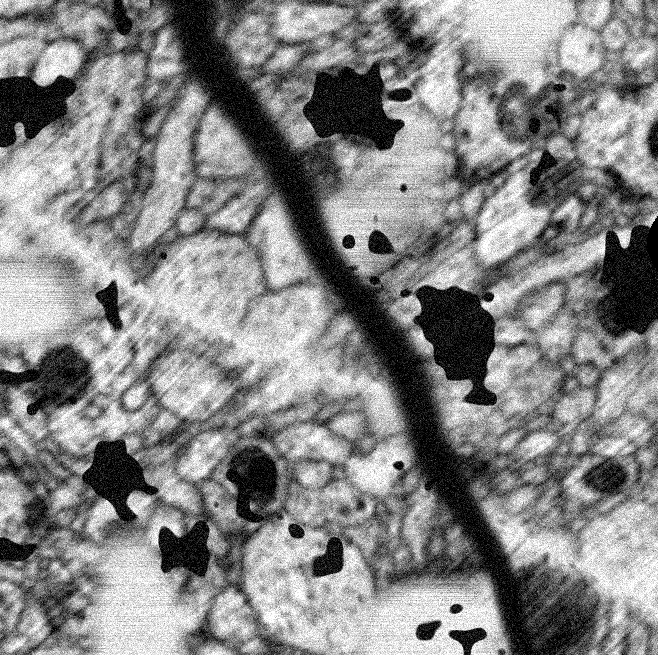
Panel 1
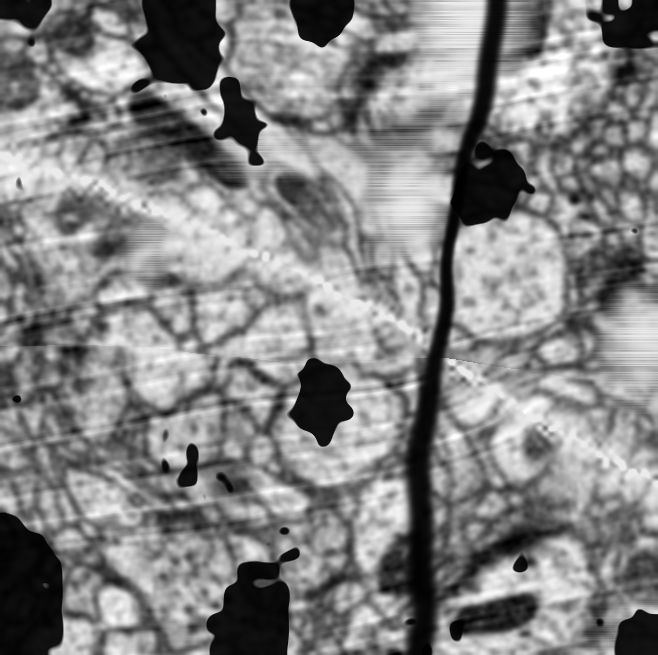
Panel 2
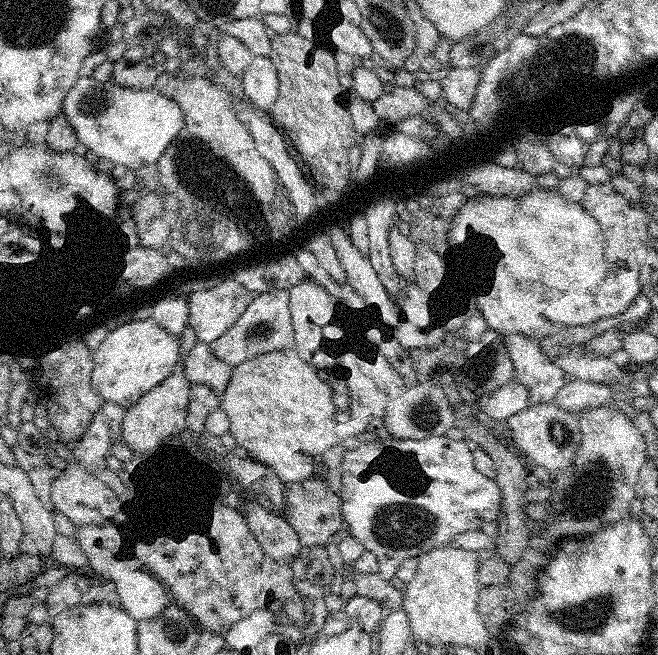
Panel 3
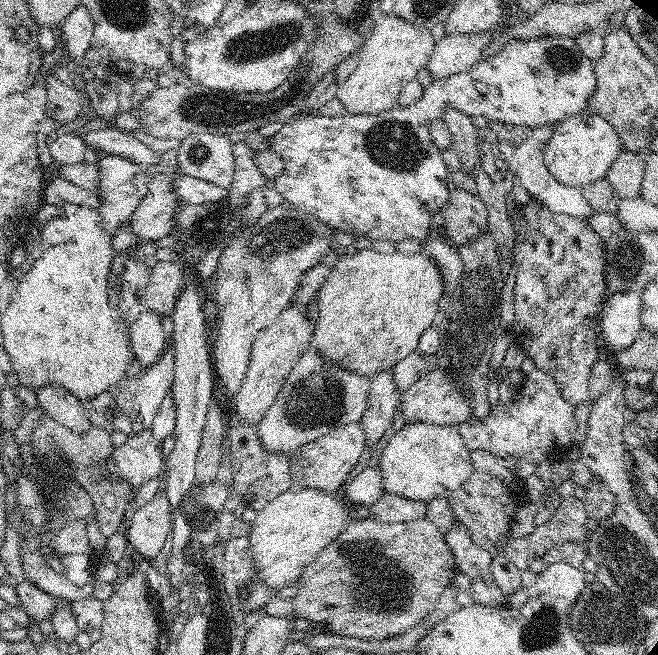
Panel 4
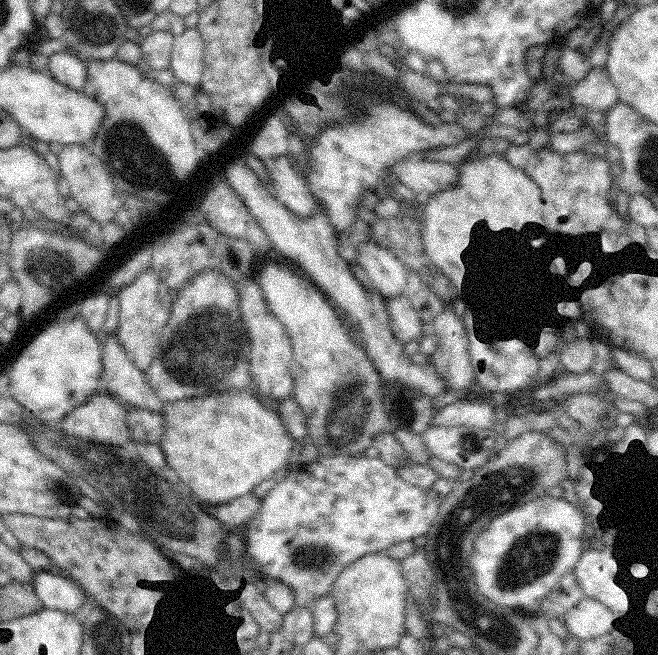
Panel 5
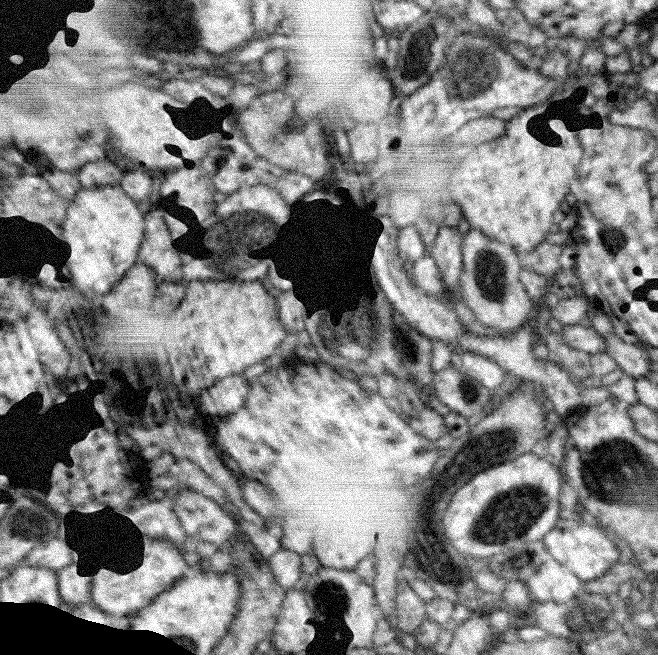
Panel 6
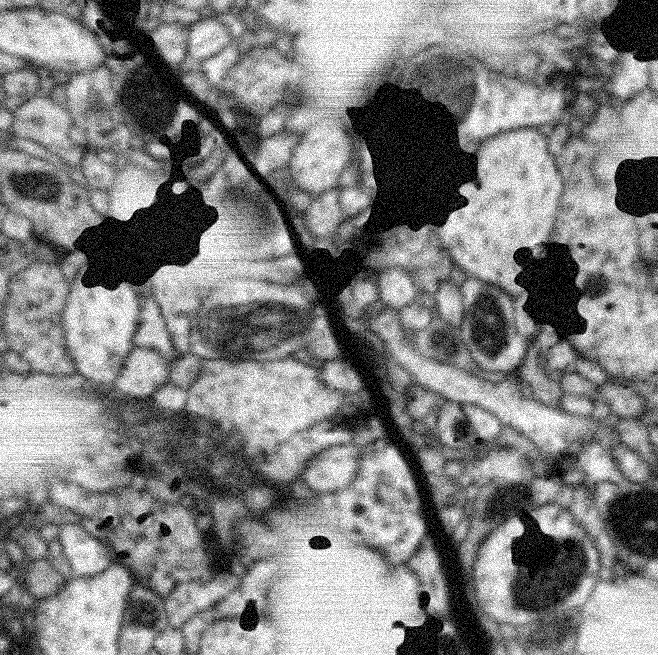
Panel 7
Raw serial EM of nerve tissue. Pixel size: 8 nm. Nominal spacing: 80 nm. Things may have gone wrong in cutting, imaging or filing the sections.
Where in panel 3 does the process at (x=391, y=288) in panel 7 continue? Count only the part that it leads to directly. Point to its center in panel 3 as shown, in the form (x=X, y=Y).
(x=402, y=252)

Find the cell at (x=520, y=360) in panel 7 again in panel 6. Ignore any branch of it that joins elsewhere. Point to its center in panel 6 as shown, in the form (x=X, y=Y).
(x=492, y=288)

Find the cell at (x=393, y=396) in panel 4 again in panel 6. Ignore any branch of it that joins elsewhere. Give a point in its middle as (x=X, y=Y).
(x=158, y=250)

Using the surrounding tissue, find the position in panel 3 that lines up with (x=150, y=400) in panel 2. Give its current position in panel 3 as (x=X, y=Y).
(x=121, y=404)

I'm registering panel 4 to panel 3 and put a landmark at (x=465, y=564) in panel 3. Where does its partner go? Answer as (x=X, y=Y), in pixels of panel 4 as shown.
(x=356, y=86)

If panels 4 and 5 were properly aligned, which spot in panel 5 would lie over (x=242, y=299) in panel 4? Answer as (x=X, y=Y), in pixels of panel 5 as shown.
(x=329, y=361)

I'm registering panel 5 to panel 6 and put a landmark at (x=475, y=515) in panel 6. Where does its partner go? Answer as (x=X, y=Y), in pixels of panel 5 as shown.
(x=497, y=555)

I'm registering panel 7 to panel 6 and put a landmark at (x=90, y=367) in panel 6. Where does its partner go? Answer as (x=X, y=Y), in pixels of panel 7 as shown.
(x=153, y=444)

